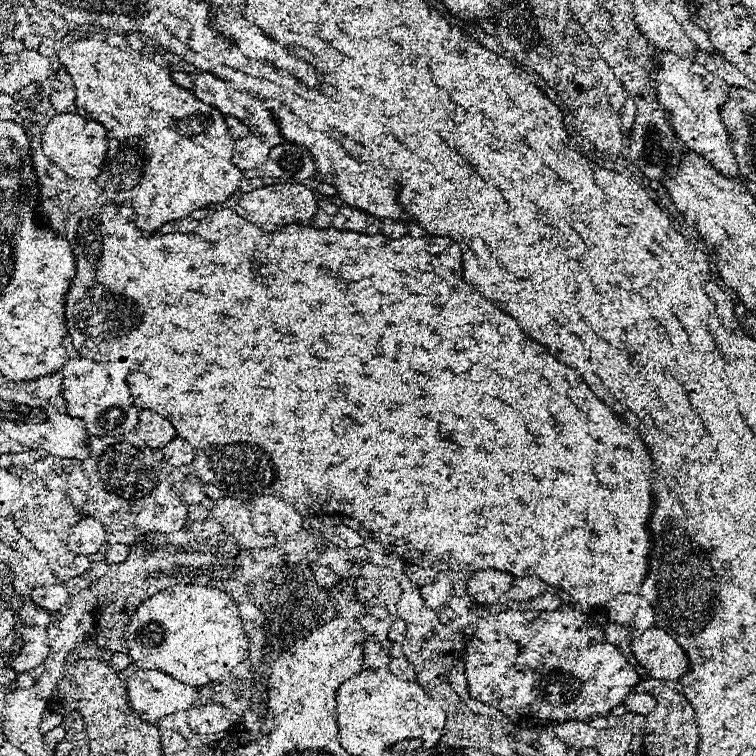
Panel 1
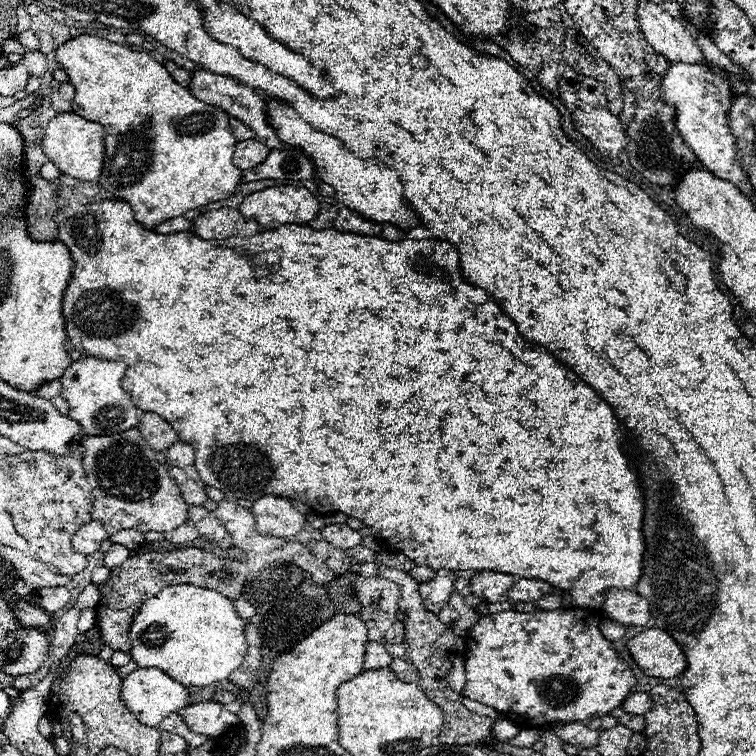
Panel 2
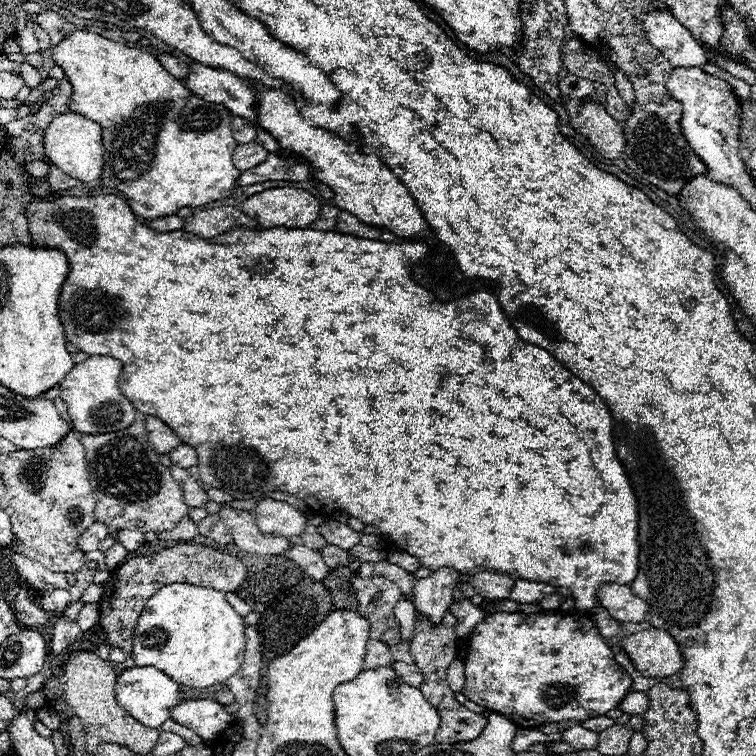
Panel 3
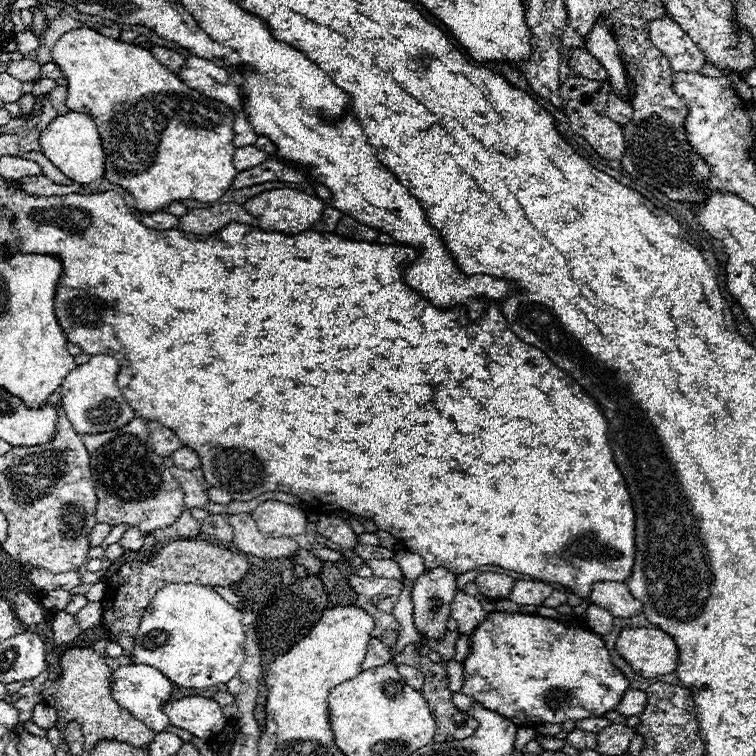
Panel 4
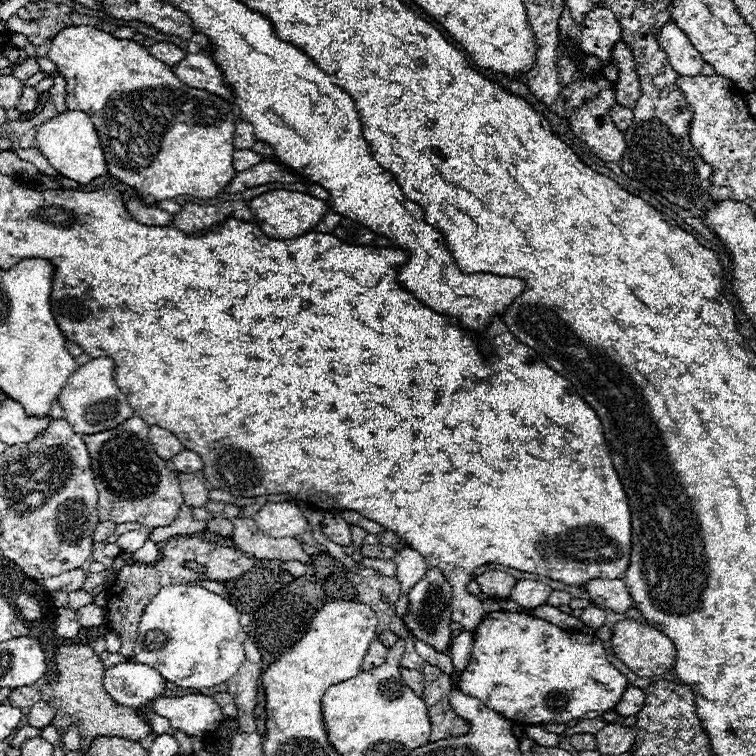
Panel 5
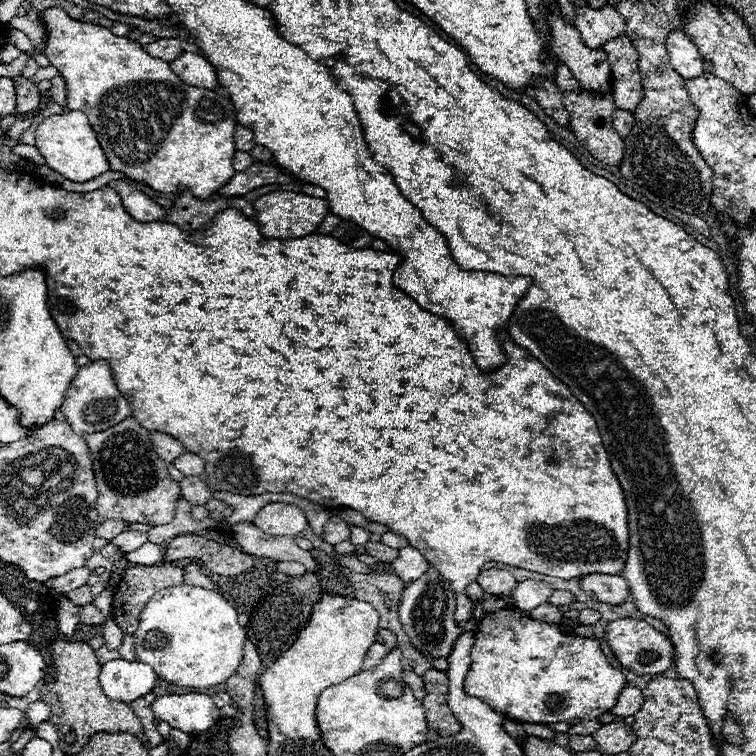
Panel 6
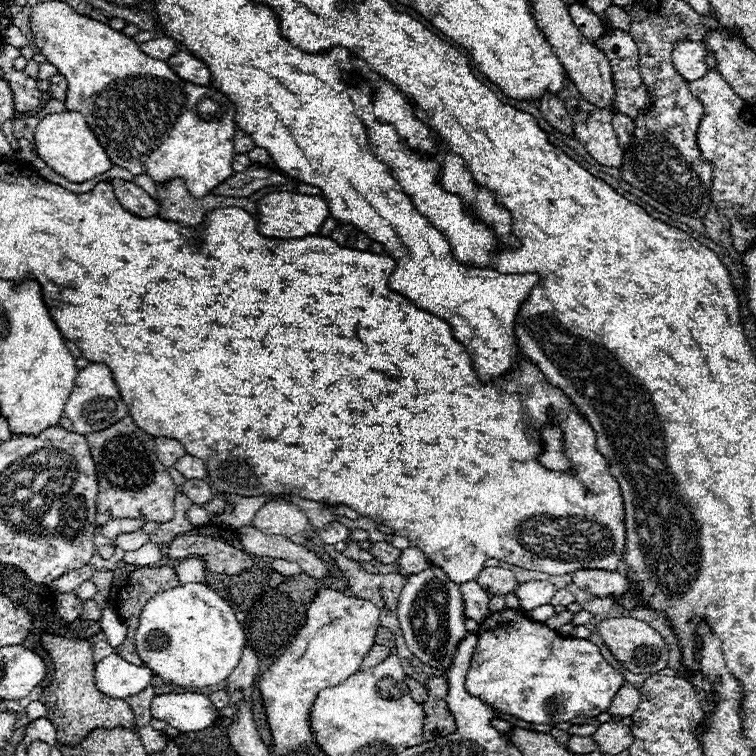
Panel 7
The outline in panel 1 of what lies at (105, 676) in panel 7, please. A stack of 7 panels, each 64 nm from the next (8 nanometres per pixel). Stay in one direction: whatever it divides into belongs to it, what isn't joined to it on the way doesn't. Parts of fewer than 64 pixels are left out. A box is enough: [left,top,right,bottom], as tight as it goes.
[126,670,196,724]

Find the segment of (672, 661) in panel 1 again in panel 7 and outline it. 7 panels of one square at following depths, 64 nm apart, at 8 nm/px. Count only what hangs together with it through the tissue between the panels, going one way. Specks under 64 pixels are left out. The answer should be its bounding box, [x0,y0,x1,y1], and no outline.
[598,618,668,674]

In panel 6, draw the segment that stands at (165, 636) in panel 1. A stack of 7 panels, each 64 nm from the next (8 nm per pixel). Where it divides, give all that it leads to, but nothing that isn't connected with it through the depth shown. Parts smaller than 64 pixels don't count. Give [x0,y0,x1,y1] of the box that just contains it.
[136,584,246,688]

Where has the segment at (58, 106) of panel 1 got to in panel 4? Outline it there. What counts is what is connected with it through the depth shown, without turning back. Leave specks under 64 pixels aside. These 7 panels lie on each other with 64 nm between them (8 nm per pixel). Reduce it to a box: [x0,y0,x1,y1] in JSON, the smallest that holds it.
[50,78,68,114]

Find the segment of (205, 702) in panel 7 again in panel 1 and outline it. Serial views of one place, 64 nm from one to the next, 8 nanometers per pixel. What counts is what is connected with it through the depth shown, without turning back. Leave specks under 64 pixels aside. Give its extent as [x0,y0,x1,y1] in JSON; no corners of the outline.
[186,704,240,734]

